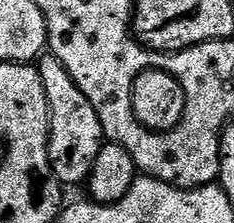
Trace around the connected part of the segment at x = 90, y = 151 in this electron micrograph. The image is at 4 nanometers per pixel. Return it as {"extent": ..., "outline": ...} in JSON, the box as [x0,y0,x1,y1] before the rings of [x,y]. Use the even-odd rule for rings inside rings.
{"extent":[37,53,105,184],"outline":[[[44,53],[37,60],[41,85],[45,85],[45,97],[49,101],[51,132],[49,133],[49,161],[51,173],[59,178],[60,184],[86,184],[91,170],[101,153],[105,136],[103,126],[97,117],[97,109],[89,105],[89,97],[77,89],[77,81],[69,77],[69,69],[61,65],[58,57]]]}

